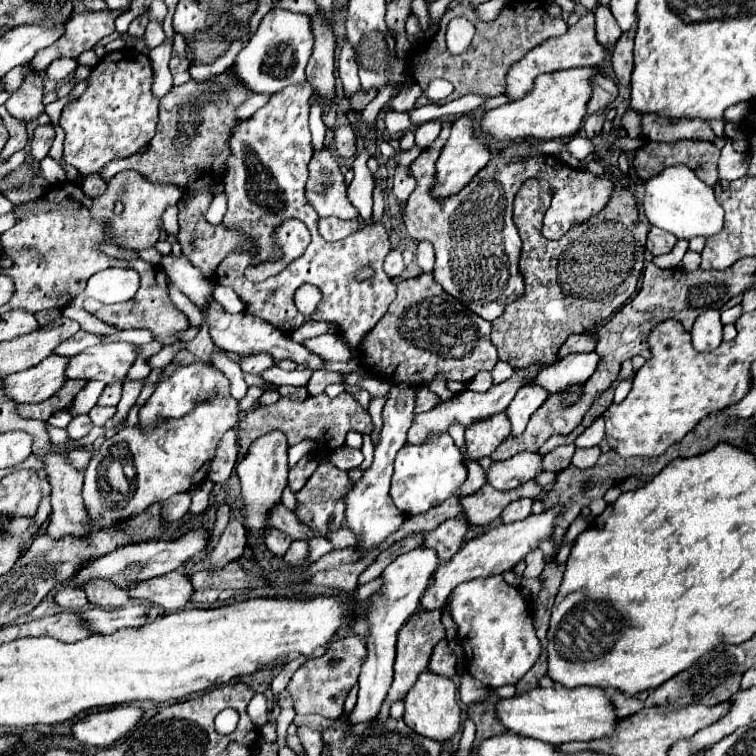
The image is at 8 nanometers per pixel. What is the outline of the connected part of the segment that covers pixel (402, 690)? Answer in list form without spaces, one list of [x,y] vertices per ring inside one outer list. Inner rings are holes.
[[[420,610],[416,612],[406,624],[404,628],[400,628],[398,632],[398,642],[396,642],[396,662],[394,662],[394,682],[392,688],[388,692],[388,698],[385,699],[378,717],[374,722],[352,724],[349,728],[349,734],[361,734],[370,729],[375,722],[385,723],[390,714],[390,704],[404,700],[404,696],[408,694],[408,690],[416,684],[418,674],[428,670],[428,662],[432,656],[432,650],[436,646],[436,642],[440,642],[444,638],[444,626],[440,622],[440,610]]]

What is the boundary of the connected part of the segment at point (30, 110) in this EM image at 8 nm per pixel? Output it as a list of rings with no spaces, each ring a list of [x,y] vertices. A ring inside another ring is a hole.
[[[26,64],[24,84],[6,100],[6,110],[22,122],[30,122],[44,112],[42,104],[42,78]]]

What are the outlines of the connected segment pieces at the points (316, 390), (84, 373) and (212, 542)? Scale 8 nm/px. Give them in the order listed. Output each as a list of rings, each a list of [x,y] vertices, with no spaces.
[[[323,369],[313,372],[306,388],[310,395],[316,396],[322,393],[328,384],[341,384],[347,392],[357,392],[361,389],[358,385],[346,384],[340,373]]]
[[[130,342],[98,344],[70,358],[66,366],[66,378],[100,380],[104,384],[124,382],[136,358],[138,358],[136,344]]]
[[[218,504],[218,506],[216,506],[216,522],[214,522],[214,526],[212,526],[210,540],[208,540],[204,552],[212,552],[212,548],[218,544],[218,538],[220,538],[222,530],[226,528],[228,518],[230,518],[230,506],[228,506],[228,504]]]

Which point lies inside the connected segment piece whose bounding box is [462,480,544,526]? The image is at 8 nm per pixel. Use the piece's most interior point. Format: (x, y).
(487, 504)

